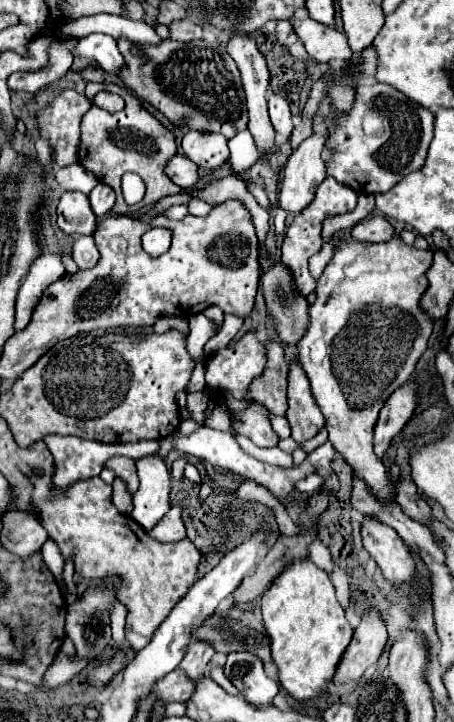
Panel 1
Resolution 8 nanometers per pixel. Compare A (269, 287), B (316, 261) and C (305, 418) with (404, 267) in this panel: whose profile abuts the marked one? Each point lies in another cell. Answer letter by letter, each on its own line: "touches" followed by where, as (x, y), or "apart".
A: touches (307, 326)
B: touches (327, 264)
C: touches (311, 393)

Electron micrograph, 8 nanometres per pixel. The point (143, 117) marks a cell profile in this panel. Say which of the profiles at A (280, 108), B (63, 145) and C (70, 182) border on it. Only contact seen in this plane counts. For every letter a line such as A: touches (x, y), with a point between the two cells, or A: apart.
A: apart
B: touches (80, 131)
C: touches (88, 170)

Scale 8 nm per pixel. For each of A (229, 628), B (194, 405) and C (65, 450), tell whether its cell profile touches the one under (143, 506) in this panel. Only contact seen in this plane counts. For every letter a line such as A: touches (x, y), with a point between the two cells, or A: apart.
A: apart
B: apart
C: touches (144, 456)

